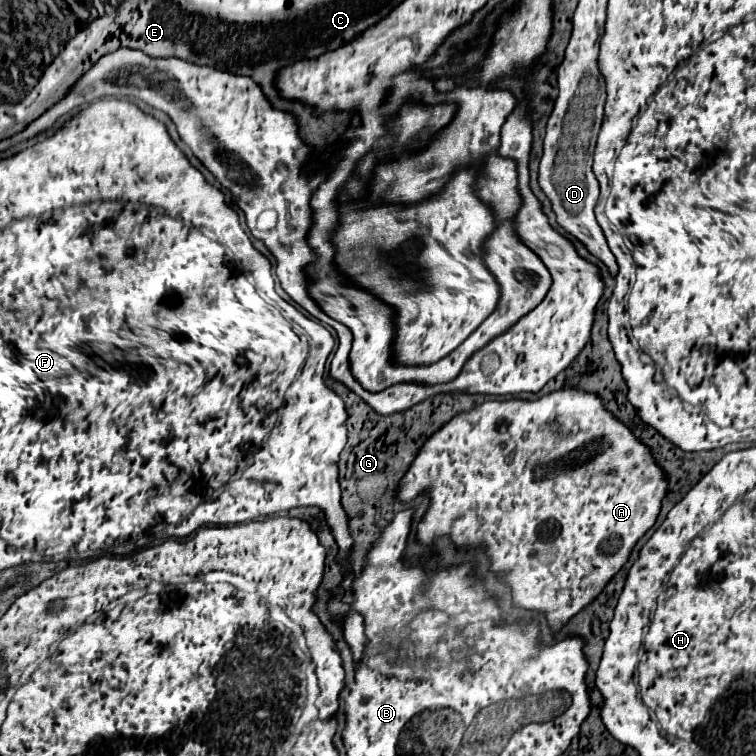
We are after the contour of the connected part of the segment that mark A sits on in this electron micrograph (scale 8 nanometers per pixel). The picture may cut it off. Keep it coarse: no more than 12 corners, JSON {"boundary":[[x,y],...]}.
{"boundary":[[596,392],[460,412],[398,502],[560,632],[668,476]]}

